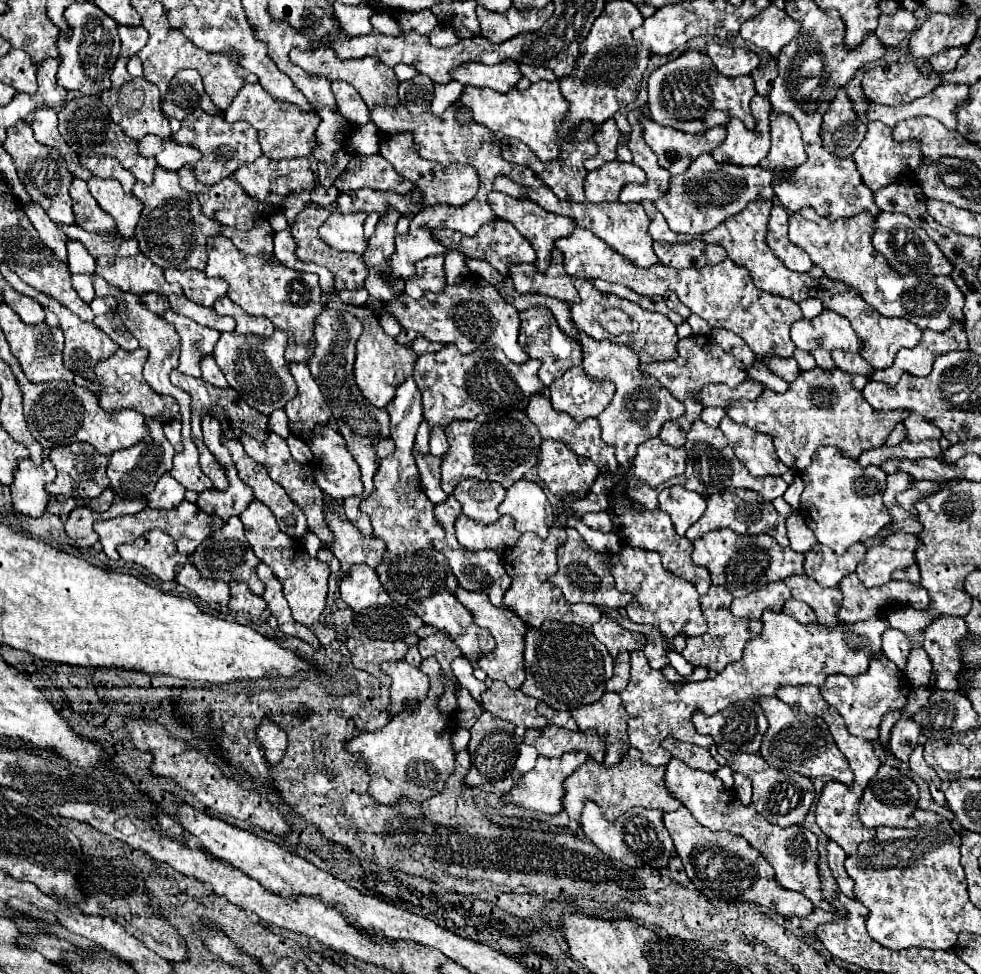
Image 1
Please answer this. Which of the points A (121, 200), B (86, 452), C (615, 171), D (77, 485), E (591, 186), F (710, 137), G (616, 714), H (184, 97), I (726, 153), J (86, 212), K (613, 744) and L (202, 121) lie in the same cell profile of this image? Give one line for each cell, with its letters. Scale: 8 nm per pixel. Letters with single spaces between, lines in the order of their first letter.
A
B D
C E
F
G K
H
I
J
L

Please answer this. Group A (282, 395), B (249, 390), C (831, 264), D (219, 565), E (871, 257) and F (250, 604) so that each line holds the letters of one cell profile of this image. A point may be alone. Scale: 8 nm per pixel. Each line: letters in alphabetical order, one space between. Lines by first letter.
A B
C E
D
F

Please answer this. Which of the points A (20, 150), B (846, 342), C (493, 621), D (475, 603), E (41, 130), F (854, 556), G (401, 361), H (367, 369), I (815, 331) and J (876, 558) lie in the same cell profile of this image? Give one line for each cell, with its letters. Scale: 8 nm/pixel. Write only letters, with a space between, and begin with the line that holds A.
A
B I
C D
E
F
G H
J

